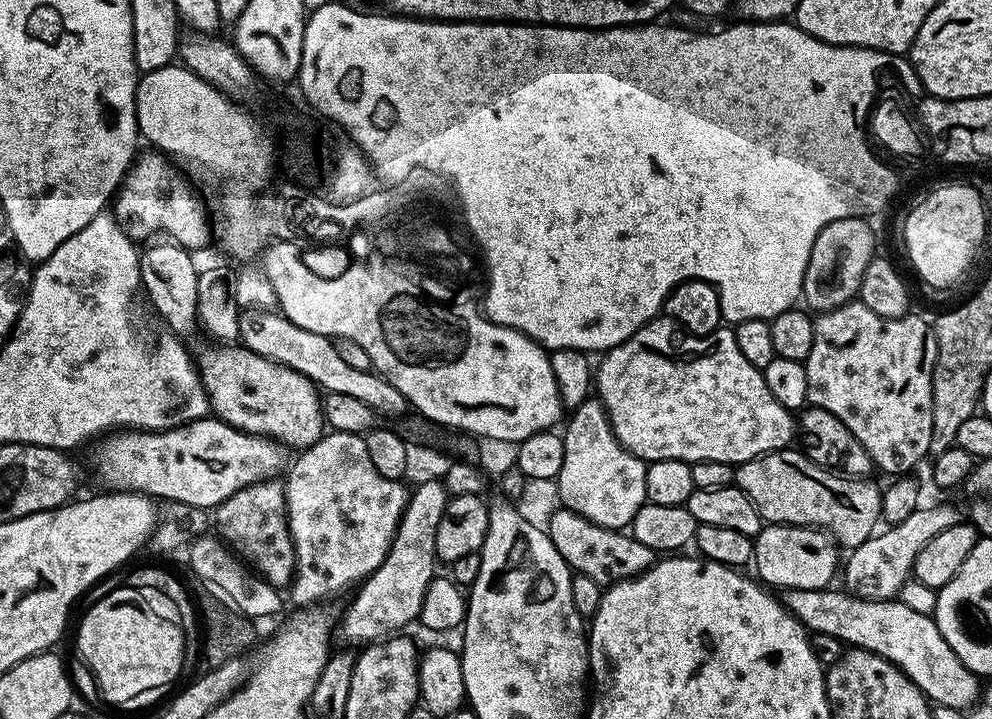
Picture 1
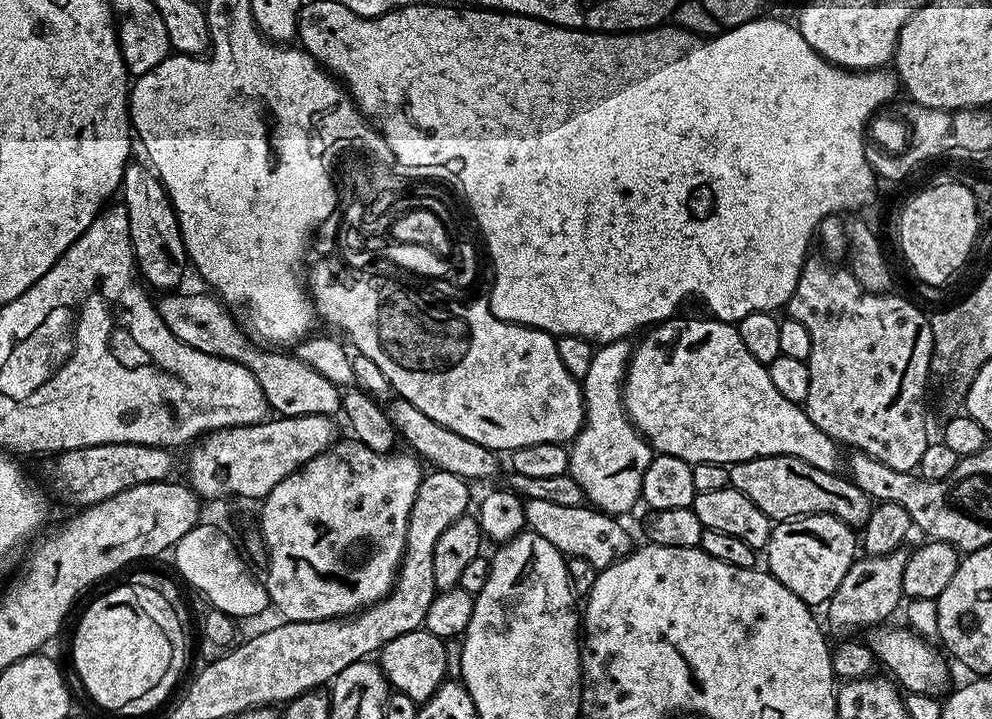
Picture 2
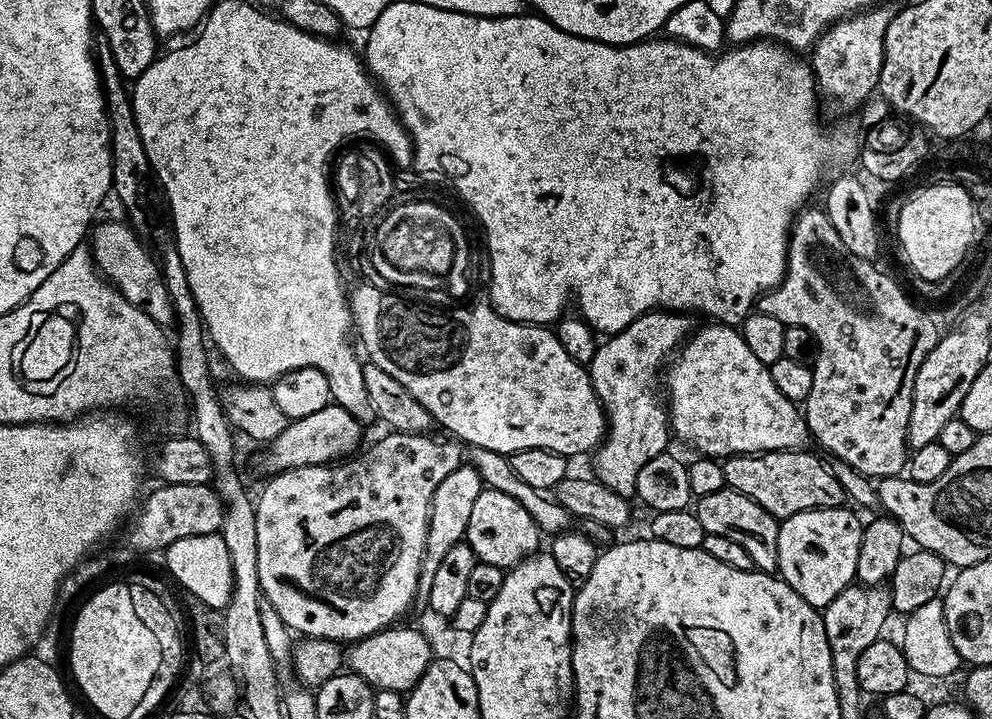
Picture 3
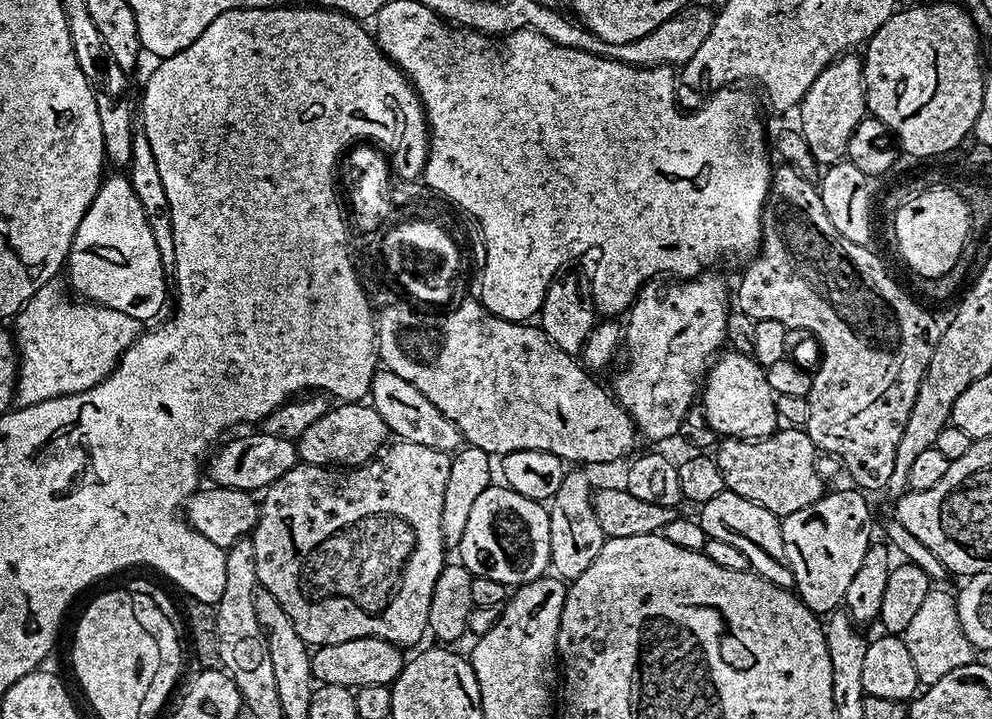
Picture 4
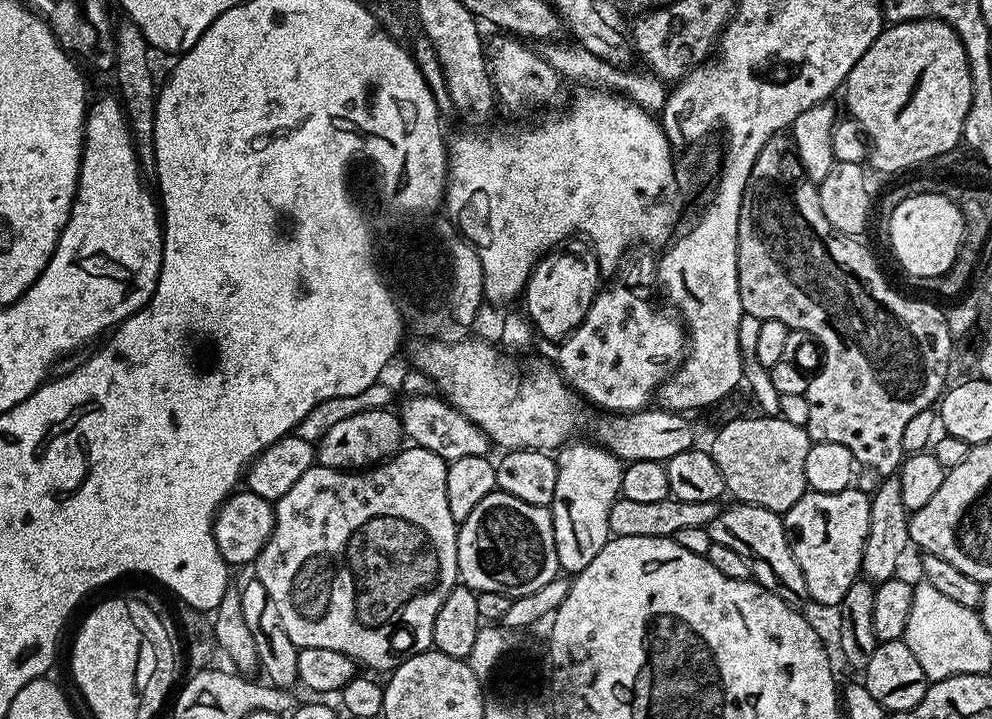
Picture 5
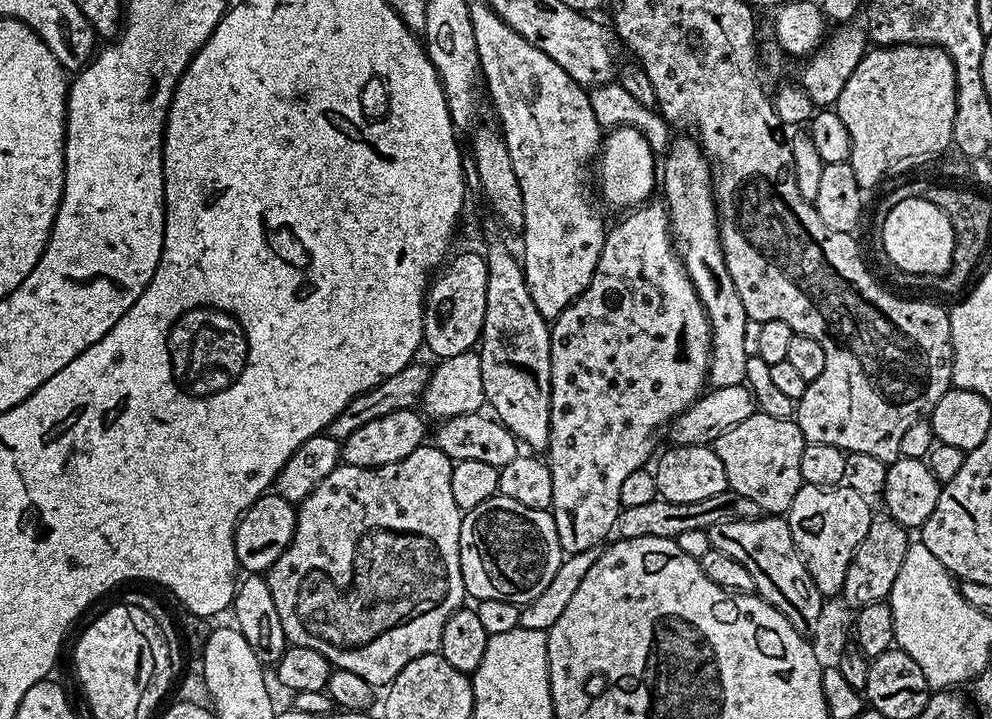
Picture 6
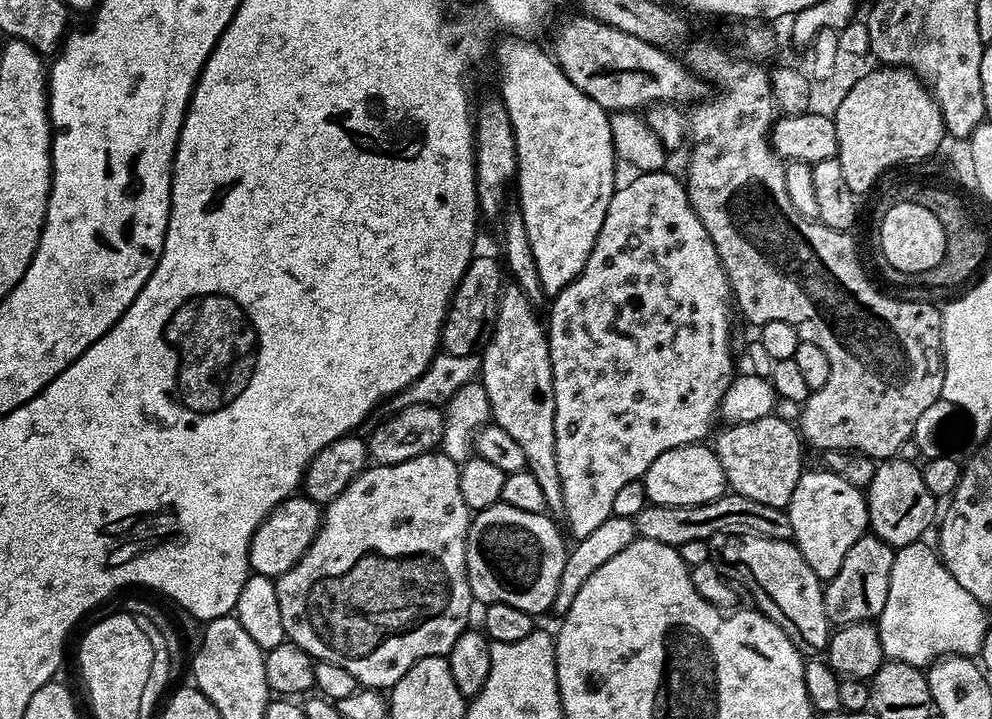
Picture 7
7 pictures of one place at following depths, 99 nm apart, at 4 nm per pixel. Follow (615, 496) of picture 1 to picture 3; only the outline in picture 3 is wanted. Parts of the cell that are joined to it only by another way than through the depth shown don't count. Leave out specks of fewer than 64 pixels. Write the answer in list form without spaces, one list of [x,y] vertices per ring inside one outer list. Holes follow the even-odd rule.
[[[667,310],[642,314],[630,322],[626,330],[611,333],[586,365],[606,421],[604,439],[594,452],[594,476],[623,496],[631,497],[635,493],[638,473],[650,458],[658,458],[669,451],[670,417],[662,403],[661,393],[660,396],[656,393],[656,384],[658,388],[658,377],[666,361],[689,335],[688,320],[687,315]]]

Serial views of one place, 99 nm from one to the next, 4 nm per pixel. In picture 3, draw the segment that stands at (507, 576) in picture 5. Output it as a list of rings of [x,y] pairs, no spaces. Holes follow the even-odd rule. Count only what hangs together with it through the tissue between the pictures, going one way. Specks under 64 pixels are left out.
[[[485,487],[474,501],[474,511],[470,514],[470,526],[466,542],[474,550],[479,562],[490,562],[490,566],[498,566],[505,570],[515,568],[527,556],[533,555],[540,544],[542,533],[535,524],[534,518],[510,494],[502,494],[502,490]]]

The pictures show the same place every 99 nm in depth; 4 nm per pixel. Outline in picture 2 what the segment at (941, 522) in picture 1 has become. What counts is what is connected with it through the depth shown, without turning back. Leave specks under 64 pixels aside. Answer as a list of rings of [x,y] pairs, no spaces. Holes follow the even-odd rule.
[[[897,550],[881,556],[861,555],[853,560],[850,570],[846,570],[846,578],[842,578],[842,586],[834,590],[831,600],[826,605],[828,620],[844,634],[852,634],[855,628],[875,629],[883,625],[887,616],[892,616],[905,599],[902,590],[902,570],[906,570],[908,552]]]

